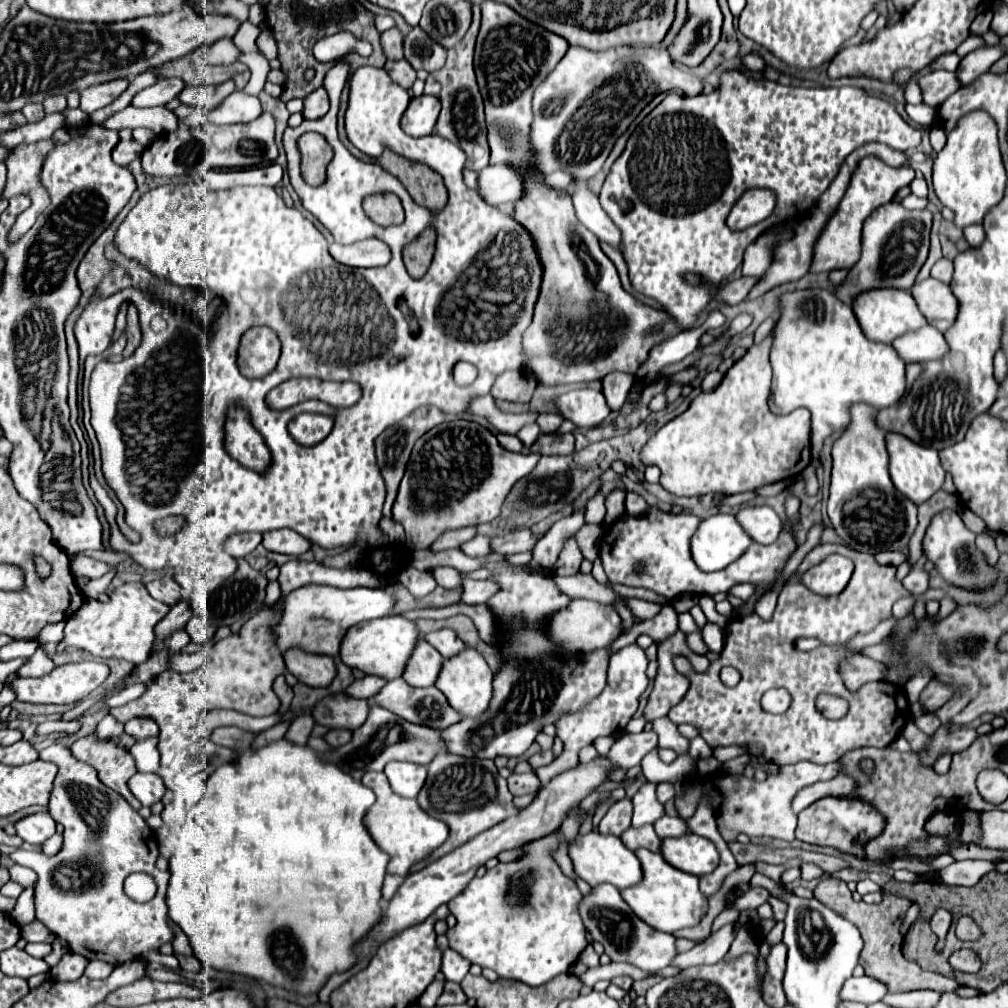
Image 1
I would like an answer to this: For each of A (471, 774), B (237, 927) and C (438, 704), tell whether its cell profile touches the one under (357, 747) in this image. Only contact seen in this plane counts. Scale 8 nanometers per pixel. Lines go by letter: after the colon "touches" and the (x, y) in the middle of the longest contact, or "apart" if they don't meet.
A: touches (436, 755)
B: touches (340, 768)
C: touches (405, 719)

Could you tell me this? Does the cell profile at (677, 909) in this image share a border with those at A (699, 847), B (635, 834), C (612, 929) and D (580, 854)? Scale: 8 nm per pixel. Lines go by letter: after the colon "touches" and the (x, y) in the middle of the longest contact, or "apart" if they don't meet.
A: touches (677, 867)
B: touches (647, 849)
C: touches (639, 917)
D: touches (641, 870)

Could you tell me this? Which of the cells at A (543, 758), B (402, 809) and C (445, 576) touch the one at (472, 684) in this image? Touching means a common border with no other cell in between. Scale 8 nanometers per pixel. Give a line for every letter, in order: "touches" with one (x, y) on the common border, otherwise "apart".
A: apart
B: apart
C: apart

